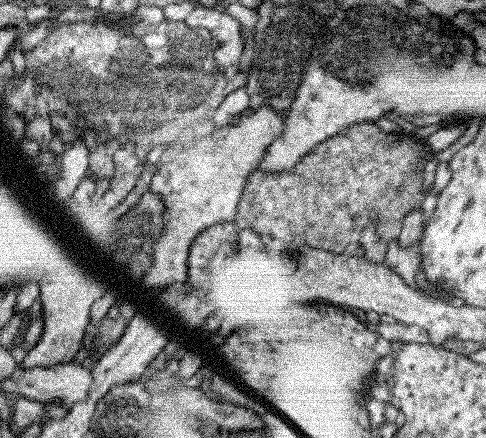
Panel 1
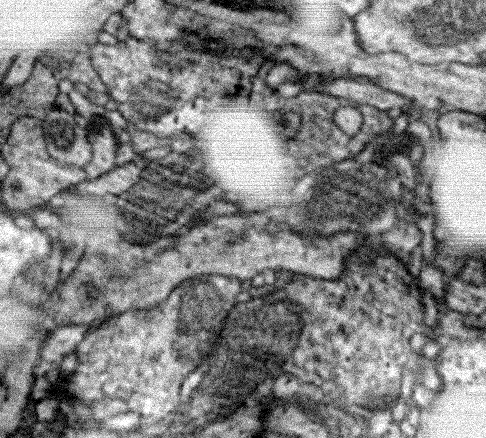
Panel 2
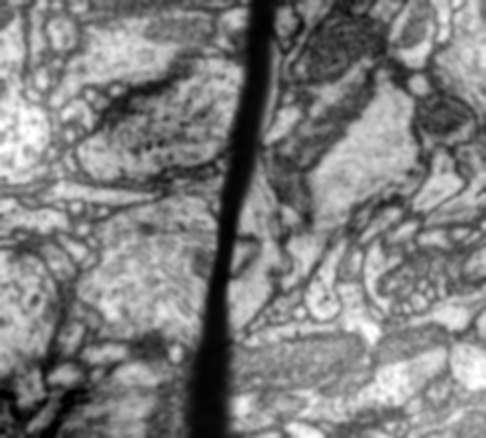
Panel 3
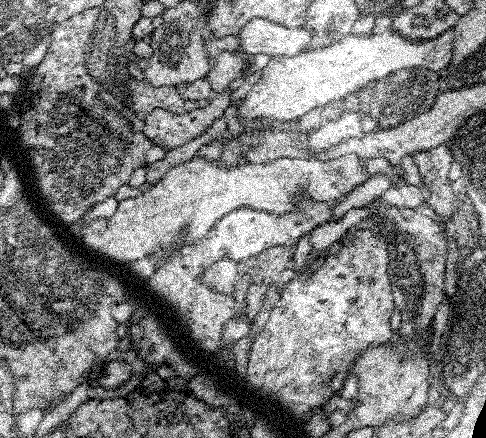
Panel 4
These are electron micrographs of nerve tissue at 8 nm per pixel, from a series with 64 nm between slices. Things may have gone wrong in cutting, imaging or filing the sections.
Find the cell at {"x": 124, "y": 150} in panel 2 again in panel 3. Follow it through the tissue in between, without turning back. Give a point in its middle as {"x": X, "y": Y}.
{"x": 355, "y": 259}

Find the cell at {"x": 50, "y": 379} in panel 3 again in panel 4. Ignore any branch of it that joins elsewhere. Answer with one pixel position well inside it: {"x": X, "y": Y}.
{"x": 114, "y": 375}

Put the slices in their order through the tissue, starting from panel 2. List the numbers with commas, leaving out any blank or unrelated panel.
2, 1, 4, 3

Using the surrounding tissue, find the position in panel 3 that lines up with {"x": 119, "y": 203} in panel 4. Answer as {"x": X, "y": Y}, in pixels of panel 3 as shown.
{"x": 248, "y": 325}

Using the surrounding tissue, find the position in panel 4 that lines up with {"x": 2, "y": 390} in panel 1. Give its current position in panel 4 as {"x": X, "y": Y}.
{"x": 485, "y": 9}

